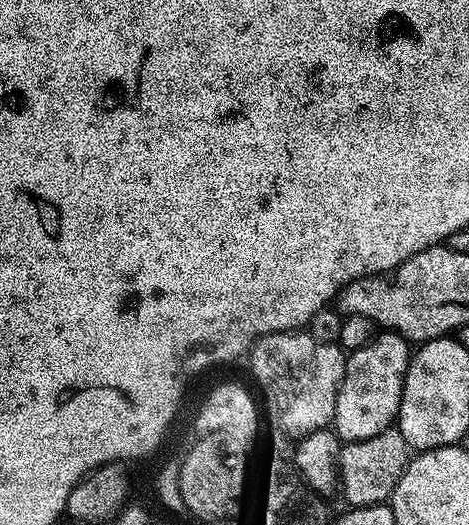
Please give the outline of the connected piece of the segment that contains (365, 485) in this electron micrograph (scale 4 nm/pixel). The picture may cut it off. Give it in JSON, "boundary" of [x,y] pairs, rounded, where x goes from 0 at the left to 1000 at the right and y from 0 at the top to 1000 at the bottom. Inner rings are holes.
{"boundary":[[[849,813],[823,815],[812,827],[776,838],[733,844],[723,870],[727,930],[748,968],[785,968],[832,954],[838,933],[868,893],[872,855]]]}

